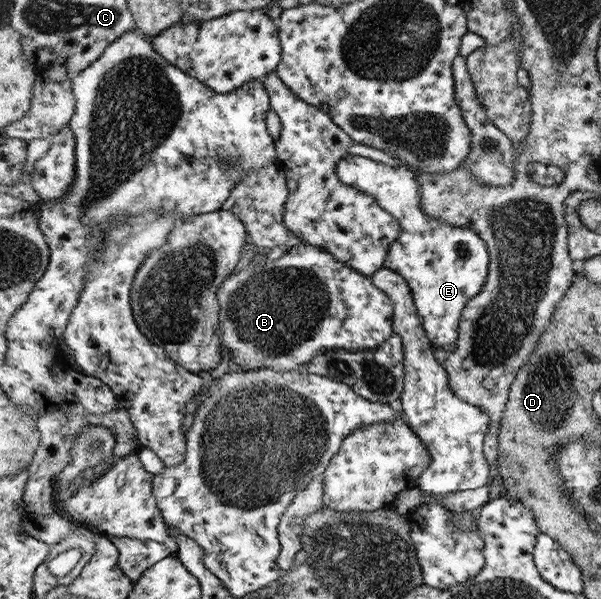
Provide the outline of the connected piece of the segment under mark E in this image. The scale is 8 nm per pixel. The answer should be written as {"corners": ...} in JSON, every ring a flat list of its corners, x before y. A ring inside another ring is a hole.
{"corners":[[347,154,337,162,336,171,343,184,374,196,398,219,401,231,398,239,391,243,385,266,401,273,408,281,423,318,423,329,427,330,431,342,454,351,463,311,470,300,483,292,489,276,490,253,486,241,474,229,455,227,429,216,422,208,422,185,417,171,405,164,393,168,368,157]]}

